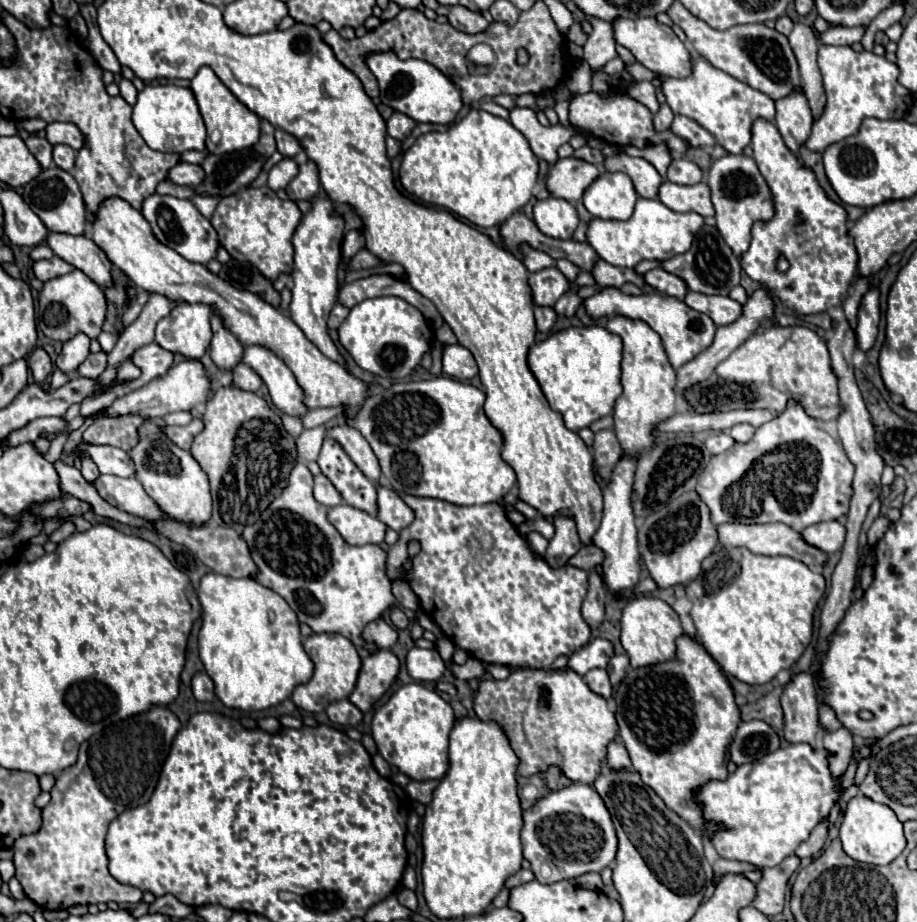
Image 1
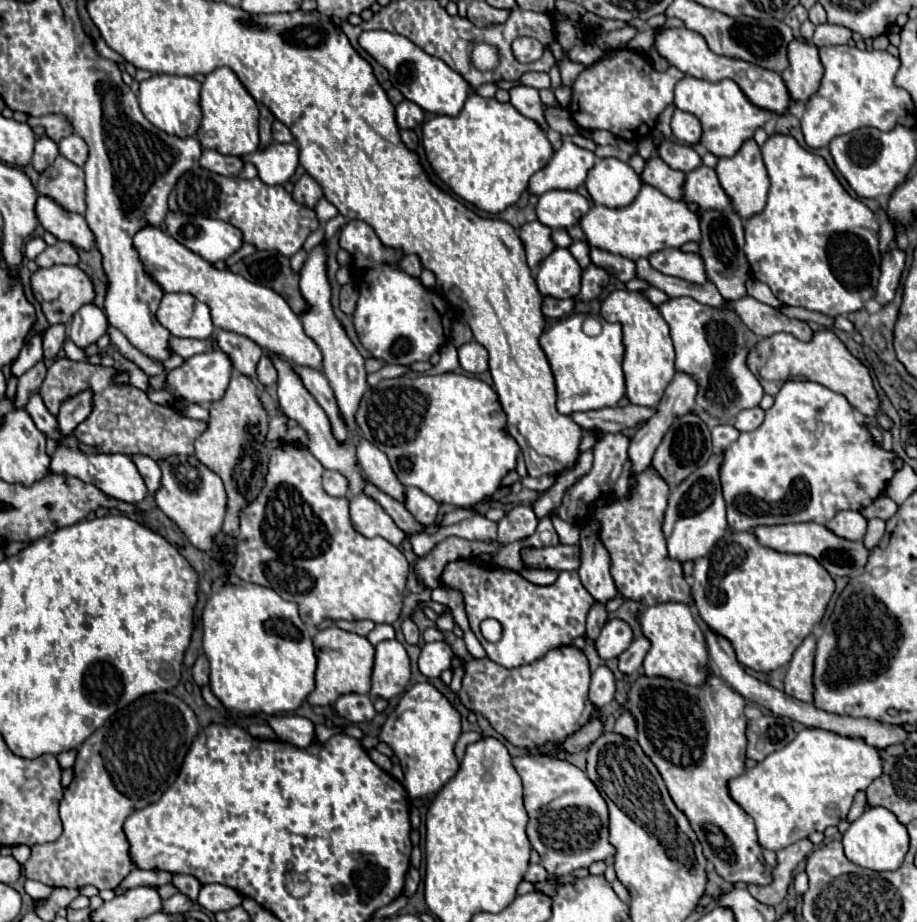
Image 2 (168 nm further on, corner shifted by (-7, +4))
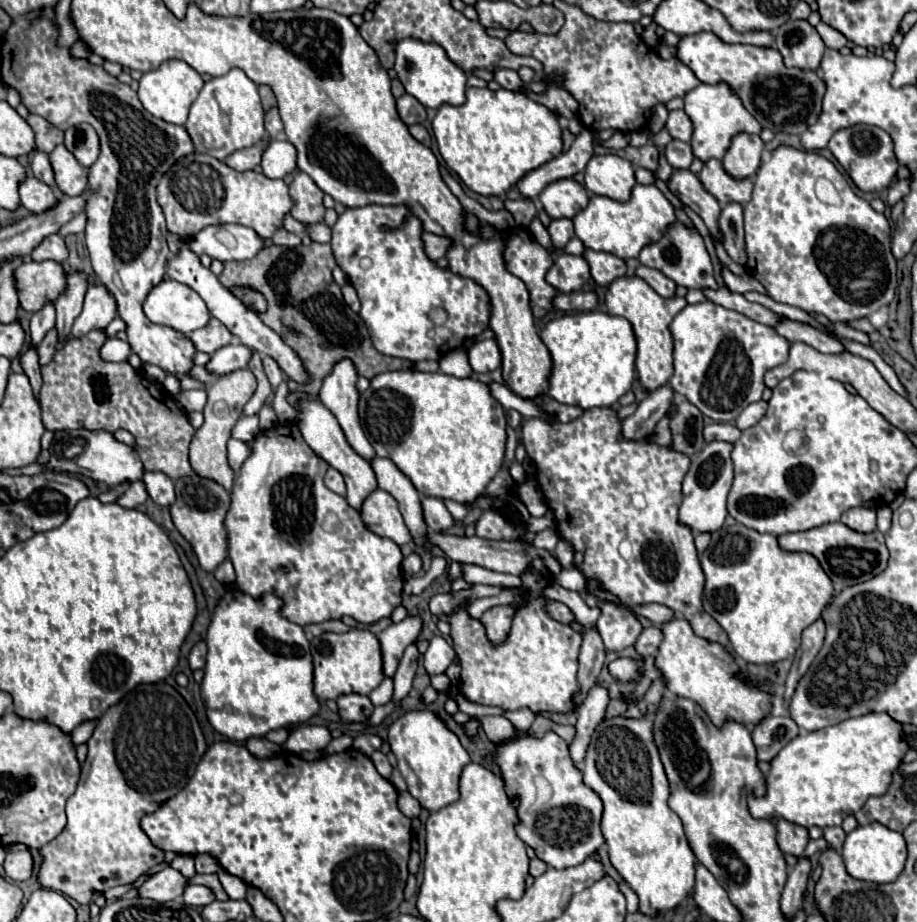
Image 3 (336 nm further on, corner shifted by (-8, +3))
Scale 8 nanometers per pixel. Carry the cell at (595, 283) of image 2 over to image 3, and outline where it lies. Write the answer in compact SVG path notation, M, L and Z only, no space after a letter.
M586 249L584 259L588 261L592 277L598 285L610 285L614 279L626 273L626 261L612 253L596 253L592 249Z

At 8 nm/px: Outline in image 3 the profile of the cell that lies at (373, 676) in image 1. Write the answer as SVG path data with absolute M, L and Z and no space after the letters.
M408 615L404 621L392 623L388 629L378 633L378 639L382 645L384 675L386 677L394 677L404 649L418 639L420 631L422 631L422 617L420 615Z

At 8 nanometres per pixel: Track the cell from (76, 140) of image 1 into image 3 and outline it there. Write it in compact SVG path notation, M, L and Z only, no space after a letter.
M28 115L26 123L32 127L34 131L34 141L36 141L36 149L50 153L56 145L60 145L64 141L64 131L60 131L58 127L50 125L44 117L40 115Z

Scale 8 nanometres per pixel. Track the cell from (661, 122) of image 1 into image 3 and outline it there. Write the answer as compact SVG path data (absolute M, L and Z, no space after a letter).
M672 139L672 141L666 145L664 157L666 157L668 163L670 163L674 169L688 169L690 163L692 163L692 159L694 159L690 144L676 141L676 139Z

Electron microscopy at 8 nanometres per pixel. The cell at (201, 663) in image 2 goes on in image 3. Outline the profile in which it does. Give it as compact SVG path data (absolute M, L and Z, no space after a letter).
M198 641L198 643L192 647L192 651L190 651L190 655L188 655L188 661L190 661L192 671L204 667L204 663L206 663L206 643L204 643L204 641Z

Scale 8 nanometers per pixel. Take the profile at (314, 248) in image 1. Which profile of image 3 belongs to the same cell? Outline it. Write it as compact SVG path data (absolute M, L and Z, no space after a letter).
M350 359L336 363L334 371L324 379L320 389L322 405L338 419L348 445L366 461L376 457L376 451L368 443L360 419L358 419L358 389L356 385L356 367Z

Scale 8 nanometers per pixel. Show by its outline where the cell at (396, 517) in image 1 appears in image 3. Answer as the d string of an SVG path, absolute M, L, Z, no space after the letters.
M424 497L422 507L424 507L424 521L432 531L444 533L446 529L450 529L454 525L454 519L452 519L450 511L446 509L446 505L442 503L442 499Z

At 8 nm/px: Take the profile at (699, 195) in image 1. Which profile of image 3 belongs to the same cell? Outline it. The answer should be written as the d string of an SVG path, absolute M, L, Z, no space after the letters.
M718 159L706 161L704 169L698 177L700 177L702 185L706 187L706 191L710 191L720 201L720 205L726 205L732 201L746 205L752 197L752 179L750 177L736 179L736 177L728 175L722 167L722 161L718 161Z

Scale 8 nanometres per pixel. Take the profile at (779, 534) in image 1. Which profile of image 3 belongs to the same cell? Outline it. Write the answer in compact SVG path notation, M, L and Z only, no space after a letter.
M826 523L802 533L786 533L778 537L778 543L786 551L806 551L818 559L826 575L832 579L836 587L858 585L860 581L868 581L880 575L888 567L888 549L884 543L884 535L880 531L872 533L856 533L848 529L844 523Z

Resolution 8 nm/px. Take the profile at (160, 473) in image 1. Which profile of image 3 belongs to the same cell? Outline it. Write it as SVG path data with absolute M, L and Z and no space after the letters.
M196 473L174 481L174 487L176 487L176 503L170 507L172 521L174 521L176 529L182 533L182 537L192 545L192 549L200 561L200 567L206 573L214 573L216 567L222 561L226 561L226 557L228 557L224 517L230 507L230 493L222 485L218 485L210 479L198 477Z

